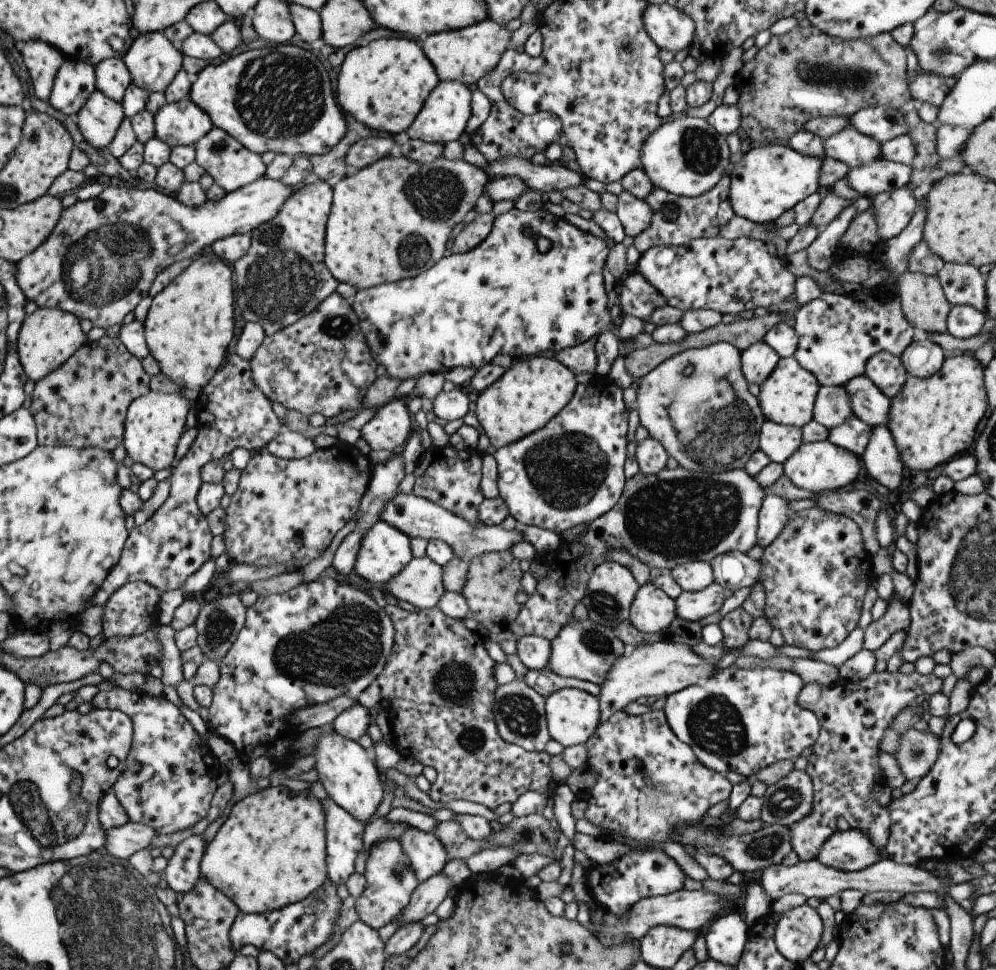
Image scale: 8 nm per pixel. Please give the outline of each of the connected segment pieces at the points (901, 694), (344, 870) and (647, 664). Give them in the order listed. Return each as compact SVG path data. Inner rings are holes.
M883 670L871 672L865 680L838 681L827 688L804 684L799 690L797 704L808 709L820 726L804 770L812 783L812 806L809 814L787 827L791 849L800 861L817 856L819 846L837 831L839 817L849 824L849 829L863 832L883 855L891 820L885 807L871 798L873 786L882 782L881 768L877 766L881 737L901 708L911 707L922 698L940 693L941 686L942 681L932 673L905 675Z
M329 798L320 802L325 812L326 879L335 886L342 885L355 872L355 857L364 851L361 834L365 824L357 822L349 812L342 810Z
M661 643L643 644L626 649L609 668L603 682L599 684L598 704L601 712L600 722L605 722L611 714L616 714L639 697L667 697L687 686L711 678L715 674L715 663L703 660L685 644Z

